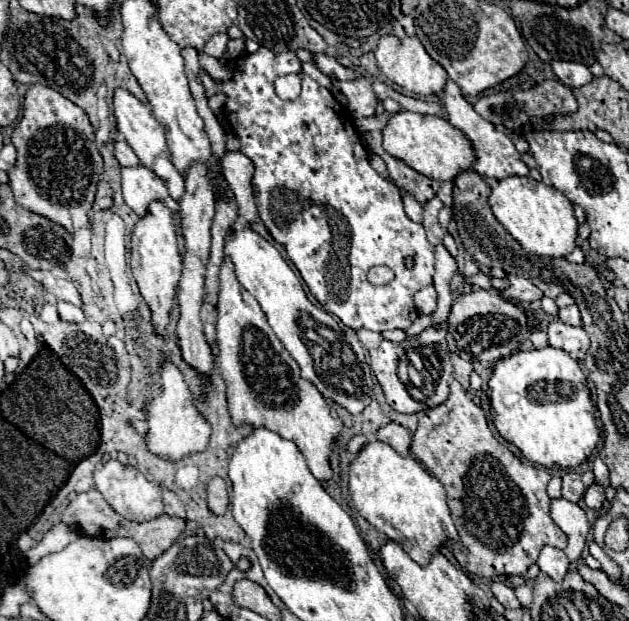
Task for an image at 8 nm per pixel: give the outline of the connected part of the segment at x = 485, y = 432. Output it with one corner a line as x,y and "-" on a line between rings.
459,381
449,383
449,399
445,403
419,413
419,427
413,435
411,453
435,479
441,481
447,491
447,505
451,509
459,539
447,539
445,547
465,571
489,579
495,575
525,575
527,567
537,561
543,545
555,545
559,549
565,547
563,537
567,535
553,523
549,513
551,499
545,487
551,475
545,467
523,463
515,453
495,439
483,409
467,397

